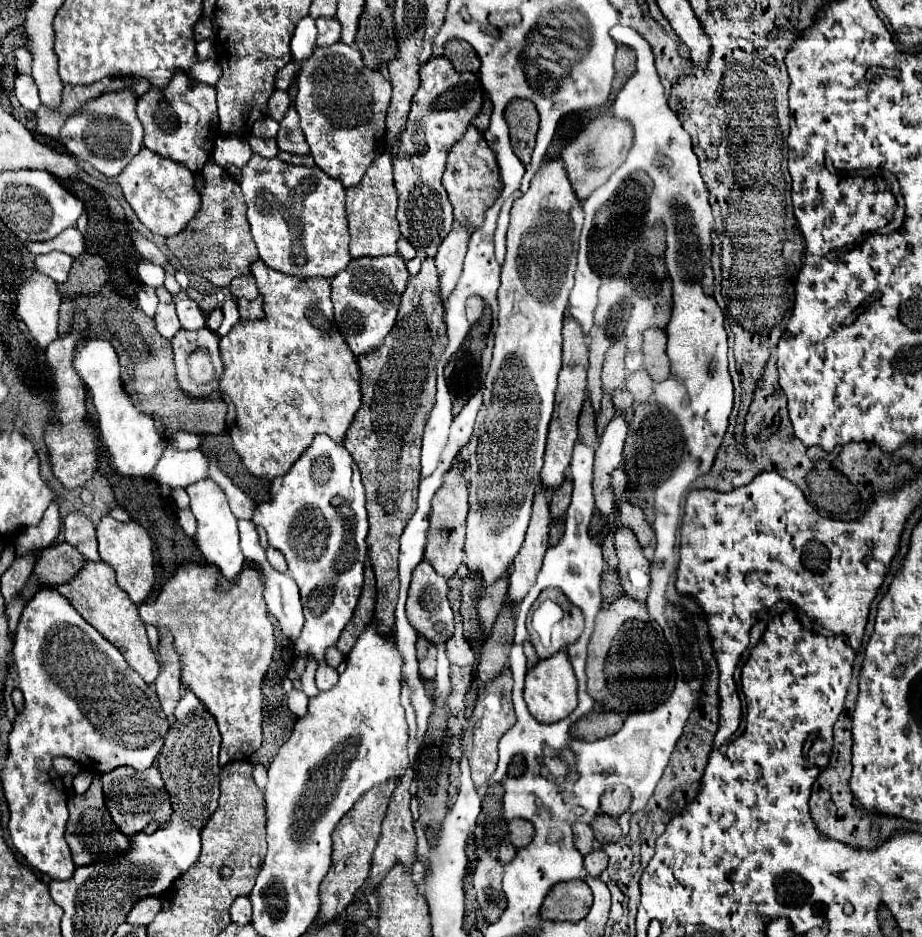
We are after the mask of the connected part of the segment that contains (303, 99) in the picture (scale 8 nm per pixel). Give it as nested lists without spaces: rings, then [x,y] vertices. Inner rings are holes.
[[[336,42],[326,48],[314,48],[312,56],[302,62],[296,84],[298,96],[294,100],[294,108],[300,116],[300,128],[306,136],[316,166],[322,168],[330,178],[340,180],[344,188],[356,186],[362,180],[366,168],[378,158],[378,152],[382,152],[384,146],[386,110],[392,96],[390,82],[382,76],[382,72],[370,72],[364,66],[358,48]]]

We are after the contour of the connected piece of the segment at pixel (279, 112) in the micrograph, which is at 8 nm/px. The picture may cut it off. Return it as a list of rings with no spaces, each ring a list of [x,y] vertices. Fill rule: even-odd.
[[[276,90],[276,92],[272,94],[270,102],[268,102],[268,112],[270,112],[270,116],[272,116],[276,122],[280,122],[290,106],[292,106],[292,100],[290,100],[288,92],[286,92],[286,90]]]

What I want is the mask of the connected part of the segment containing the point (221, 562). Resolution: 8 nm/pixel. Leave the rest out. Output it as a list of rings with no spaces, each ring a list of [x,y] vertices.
[[[206,478],[196,482],[194,486],[188,486],[188,496],[190,496],[190,510],[194,512],[198,520],[198,532],[196,532],[196,542],[208,560],[208,564],[214,564],[224,578],[236,580],[238,574],[243,570],[244,555],[240,548],[238,526],[236,526],[236,516],[228,508],[226,494],[220,490],[220,486]]]

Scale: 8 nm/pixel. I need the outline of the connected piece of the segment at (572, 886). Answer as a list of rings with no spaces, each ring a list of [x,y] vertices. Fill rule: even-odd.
[[[584,880],[556,884],[542,904],[542,916],[550,920],[582,920],[592,906],[592,890]]]

